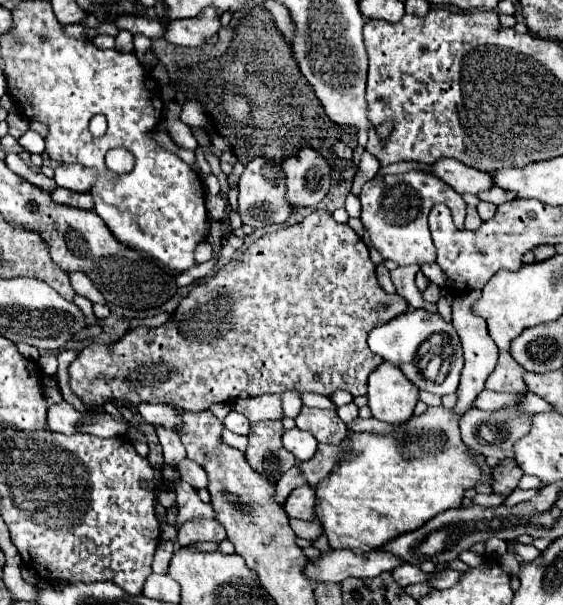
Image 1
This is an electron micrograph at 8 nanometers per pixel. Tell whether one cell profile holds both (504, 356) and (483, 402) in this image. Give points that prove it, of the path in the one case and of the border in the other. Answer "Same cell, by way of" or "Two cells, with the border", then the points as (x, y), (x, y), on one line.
Two cells, with the border (486, 388), (490, 389), (491, 391), (498, 391), (501, 393), (517, 392), (522, 391), (526, 388)

